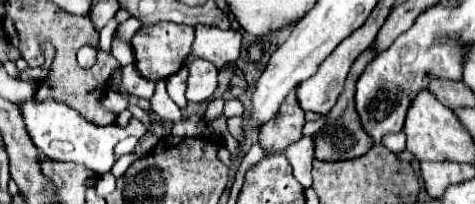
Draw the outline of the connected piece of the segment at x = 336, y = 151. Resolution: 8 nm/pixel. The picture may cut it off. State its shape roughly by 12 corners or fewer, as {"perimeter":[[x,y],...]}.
{"perimeter":[[363,51],[343,93],[313,135],[315,159],[355,159],[371,149],[355,105],[355,83],[371,63]]}

